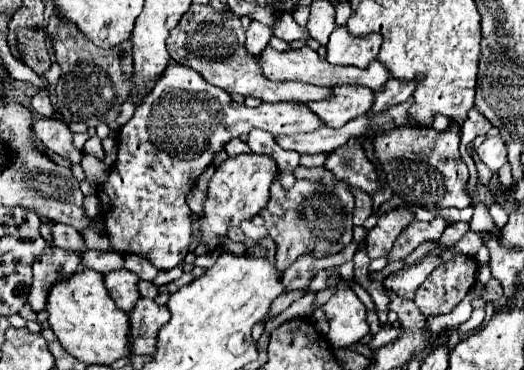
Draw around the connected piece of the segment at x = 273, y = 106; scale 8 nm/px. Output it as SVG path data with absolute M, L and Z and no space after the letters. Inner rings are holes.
M169 63L153 93L115 133L117 159L107 181L97 187L111 249L145 257L159 269L177 267L189 253L193 233L193 217L185 199L197 179L191 179L189 163L195 165L201 155L215 155L231 137L241 137L253 127L273 135L295 135L321 125L325 123L305 103L261 103L251 109L231 101L223 89L207 85L187 65Z

